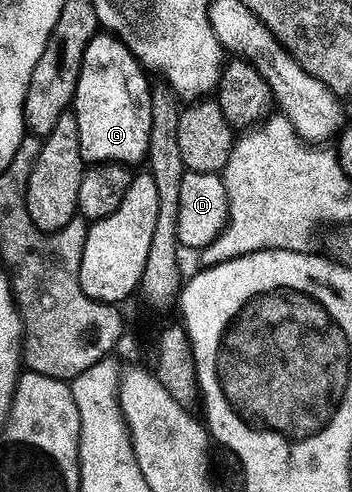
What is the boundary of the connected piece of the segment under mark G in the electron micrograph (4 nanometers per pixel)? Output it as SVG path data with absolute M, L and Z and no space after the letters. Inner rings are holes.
M94 33L83 51L71 111L77 120L81 156L89 163L118 161L121 165L144 162L151 135L151 81L131 51L111 33Z

